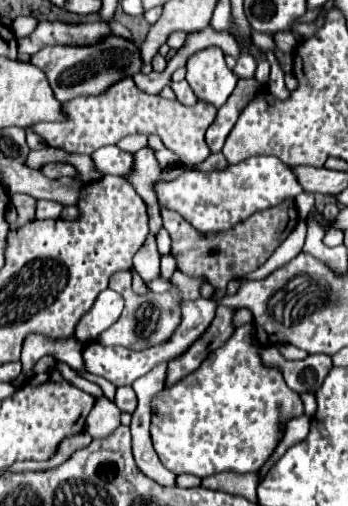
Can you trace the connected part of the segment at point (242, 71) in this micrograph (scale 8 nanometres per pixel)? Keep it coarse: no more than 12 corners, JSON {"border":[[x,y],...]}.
{"border":[[241,42],[241,58],[233,68],[237,78],[253,78],[257,60],[249,56]]}

